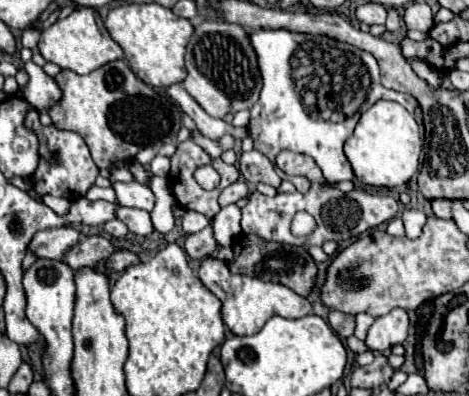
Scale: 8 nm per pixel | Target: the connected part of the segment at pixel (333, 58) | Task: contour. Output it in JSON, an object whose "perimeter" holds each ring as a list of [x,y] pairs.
{"perimeter":[[[285,29],[251,33],[251,43],[259,57],[263,89],[259,101],[251,109],[249,137],[255,149],[271,161],[275,161],[281,149],[289,149],[311,155],[323,171],[323,177],[331,183],[353,179],[343,143],[353,133],[359,115],[379,99],[397,101],[409,113],[415,113],[419,107],[413,97],[381,87],[375,57],[349,43]]]}

